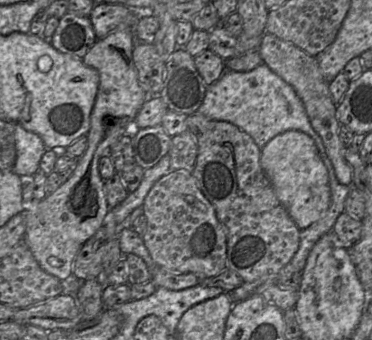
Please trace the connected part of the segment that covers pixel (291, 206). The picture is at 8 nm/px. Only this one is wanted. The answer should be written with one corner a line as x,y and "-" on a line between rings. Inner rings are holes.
288,130
276,135
260,150
260,166
277,199
300,230
324,215
331,198
328,171
314,140
309,135
297,130

